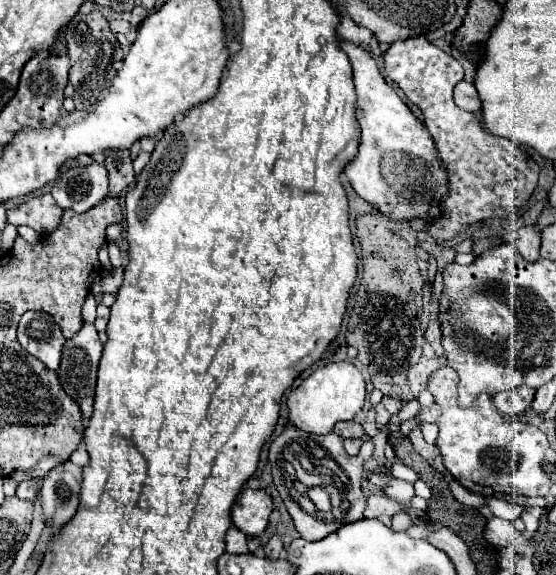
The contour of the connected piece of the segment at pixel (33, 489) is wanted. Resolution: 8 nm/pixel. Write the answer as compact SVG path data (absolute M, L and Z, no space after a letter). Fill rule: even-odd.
M32 480L20 482L18 492L16 492L16 496L18 496L18 498L22 498L22 500L30 500L30 502L34 502L34 500L36 500L36 494L38 494L38 484L36 484L36 482L32 482Z

